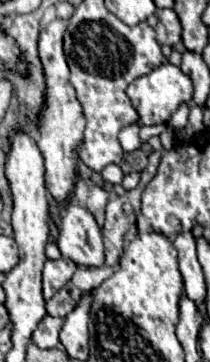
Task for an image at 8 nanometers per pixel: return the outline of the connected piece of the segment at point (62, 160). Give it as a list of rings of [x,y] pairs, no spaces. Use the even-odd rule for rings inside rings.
[[[54,19],[52,23],[48,23],[42,31],[40,31],[40,39],[38,39],[38,51],[40,51],[40,59],[44,65],[44,73],[46,73],[46,83],[48,83],[48,91],[46,91],[46,109],[40,117],[40,137],[38,137],[38,147],[42,151],[44,163],[46,163],[46,185],[48,185],[48,193],[56,199],[56,201],[66,201],[72,187],[74,187],[74,171],[76,171],[76,149],[80,145],[82,139],[82,131],[84,131],[84,119],[82,119],[82,107],[76,99],[76,91],[72,89],[68,77],[68,65],[66,65],[66,57],[62,51],[62,35],[66,31],[66,21],[64,19]]]

